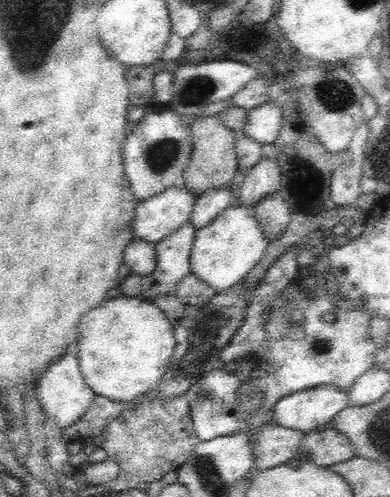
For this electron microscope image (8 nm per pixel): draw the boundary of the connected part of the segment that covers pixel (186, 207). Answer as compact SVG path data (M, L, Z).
M170 187L139 201L132 218L133 234L156 245L188 222L196 195L190 189Z

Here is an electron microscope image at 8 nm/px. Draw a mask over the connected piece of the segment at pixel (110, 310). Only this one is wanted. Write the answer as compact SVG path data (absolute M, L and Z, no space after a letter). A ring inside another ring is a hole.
M122 294L90 310L80 318L74 350L82 377L101 397L129 403L159 386L175 345L174 329L166 315L152 301Z

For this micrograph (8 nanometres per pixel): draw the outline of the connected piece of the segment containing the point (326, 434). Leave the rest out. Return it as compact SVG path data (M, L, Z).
M330 427L304 433L299 452L304 458L312 460L312 463L329 468L356 456L348 437Z

